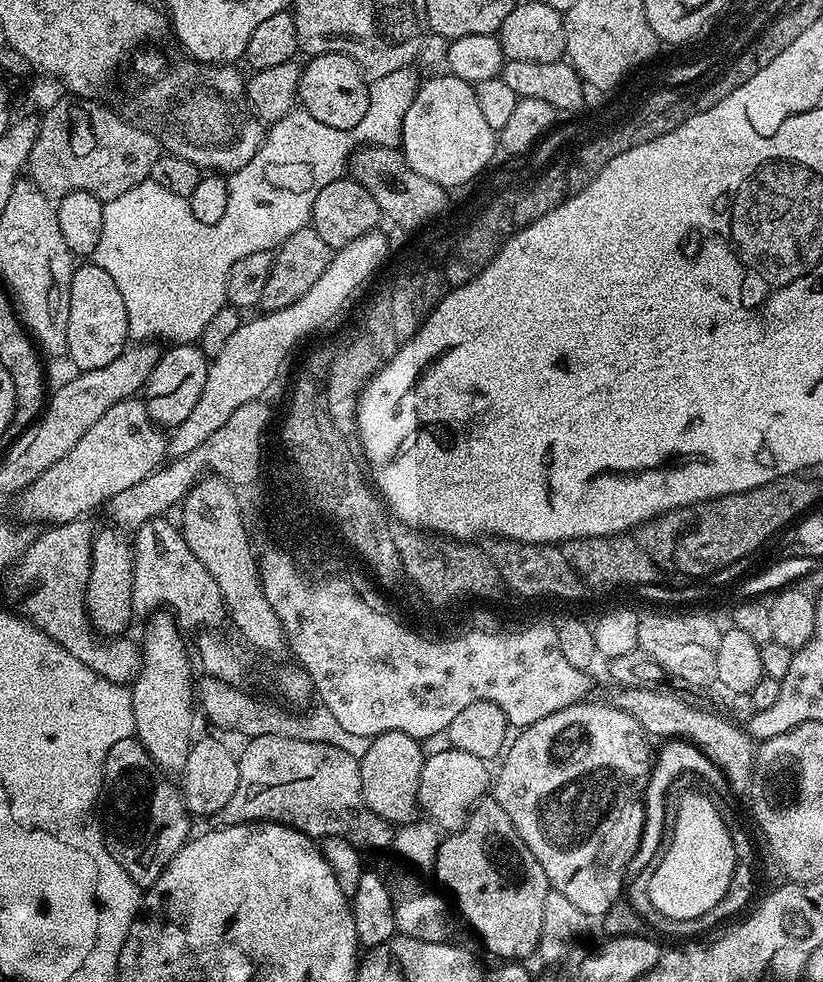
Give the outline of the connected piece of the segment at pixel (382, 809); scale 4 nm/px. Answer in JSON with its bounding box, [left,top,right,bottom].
[359,732,426,826]

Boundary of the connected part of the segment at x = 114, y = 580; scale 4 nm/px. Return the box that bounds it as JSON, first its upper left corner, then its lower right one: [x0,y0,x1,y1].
[82,528,134,638]

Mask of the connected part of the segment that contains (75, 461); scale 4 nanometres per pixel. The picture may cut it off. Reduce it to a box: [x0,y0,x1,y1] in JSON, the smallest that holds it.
[20,399,165,520]

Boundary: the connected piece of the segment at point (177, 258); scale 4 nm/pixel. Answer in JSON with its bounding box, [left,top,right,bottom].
[95,70,418,330]

